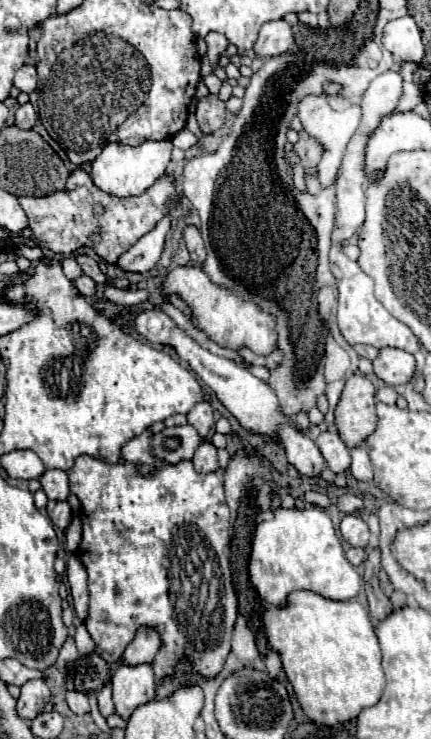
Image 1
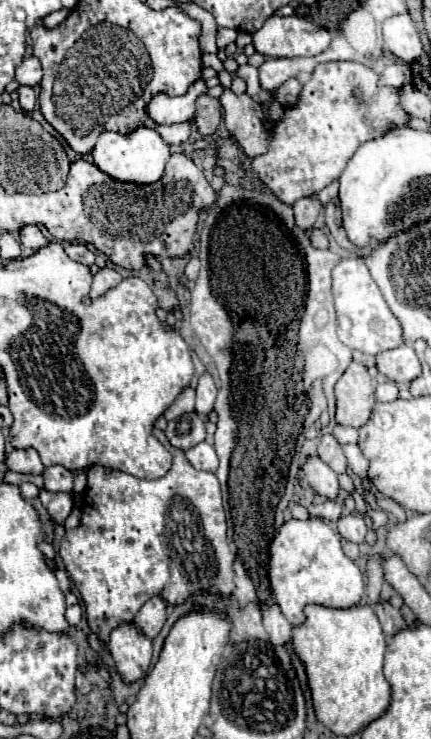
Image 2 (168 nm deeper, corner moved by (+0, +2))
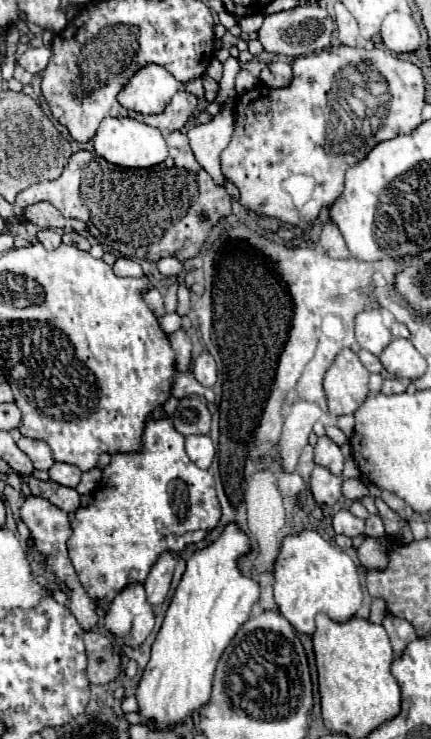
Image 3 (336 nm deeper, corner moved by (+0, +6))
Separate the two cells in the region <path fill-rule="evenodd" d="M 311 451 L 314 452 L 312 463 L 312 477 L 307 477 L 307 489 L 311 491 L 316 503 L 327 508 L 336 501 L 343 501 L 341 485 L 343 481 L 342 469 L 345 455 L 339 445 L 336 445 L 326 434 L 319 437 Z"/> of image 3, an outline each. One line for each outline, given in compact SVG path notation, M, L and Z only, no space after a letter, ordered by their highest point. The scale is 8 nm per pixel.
M326 434L319 437L317 441L315 446L311 448L311 451L314 452L312 465L321 465L325 469L329 469L330 473L341 476L346 459L341 447L336 445Z
M312 465L312 477L307 477L307 489L311 491L316 503L319 506L327 508L326 505L334 505L336 501L343 501L341 485L342 476L336 476L330 473L321 465Z

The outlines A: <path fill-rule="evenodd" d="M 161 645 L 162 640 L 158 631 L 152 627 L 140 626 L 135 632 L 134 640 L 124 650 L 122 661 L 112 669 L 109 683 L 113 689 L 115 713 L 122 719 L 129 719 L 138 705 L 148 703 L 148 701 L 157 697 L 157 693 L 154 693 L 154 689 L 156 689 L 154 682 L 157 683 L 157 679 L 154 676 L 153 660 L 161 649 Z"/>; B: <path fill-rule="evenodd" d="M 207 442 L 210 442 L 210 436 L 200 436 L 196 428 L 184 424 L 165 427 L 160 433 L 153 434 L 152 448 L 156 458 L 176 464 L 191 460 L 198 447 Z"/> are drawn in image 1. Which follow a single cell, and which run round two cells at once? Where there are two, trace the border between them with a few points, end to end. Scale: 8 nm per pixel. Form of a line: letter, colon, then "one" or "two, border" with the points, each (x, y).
A: two, border (122, 661), (128, 663), (149, 662), (152, 664)
B: one

